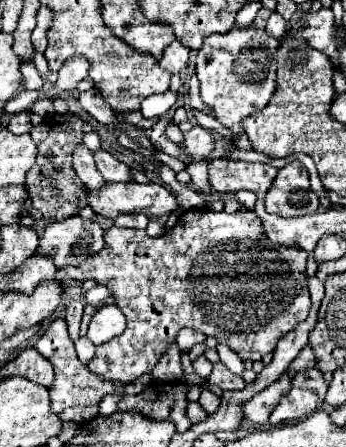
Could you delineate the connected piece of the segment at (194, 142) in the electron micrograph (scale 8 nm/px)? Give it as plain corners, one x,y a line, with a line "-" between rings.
193,126
189,132
183,134
183,138
185,138
183,150
193,158
207,158
215,148
213,134
201,126

